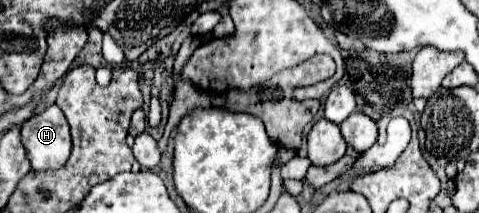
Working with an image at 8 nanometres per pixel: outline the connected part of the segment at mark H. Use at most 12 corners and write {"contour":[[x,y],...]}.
{"contour":[[58,105],[22,123],[32,169],[70,157],[70,129]]}

